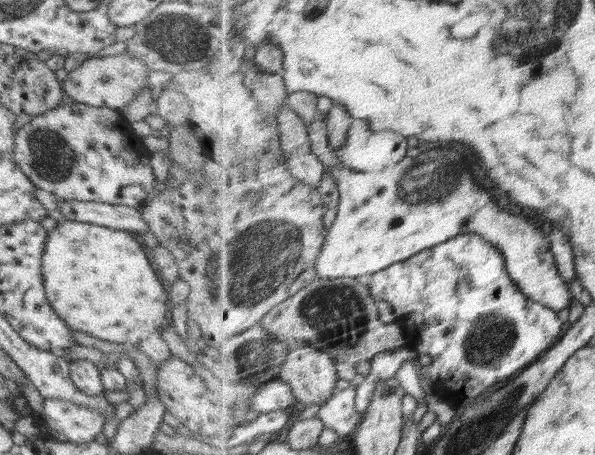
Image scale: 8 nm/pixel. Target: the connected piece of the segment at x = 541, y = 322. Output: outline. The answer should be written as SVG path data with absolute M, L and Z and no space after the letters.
M479 233L459 235L406 261L395 263L373 274L369 286L371 295L378 302L386 301L392 305L398 323L404 325L409 346L433 358L433 363L422 369L421 378L431 381L440 399L457 403L459 410L476 403L486 389L500 381L508 383L514 379L521 373L520 369L523 372L528 365L534 364L544 349L552 349L561 340L562 331L566 331L559 311L533 303L512 279L504 252Z

